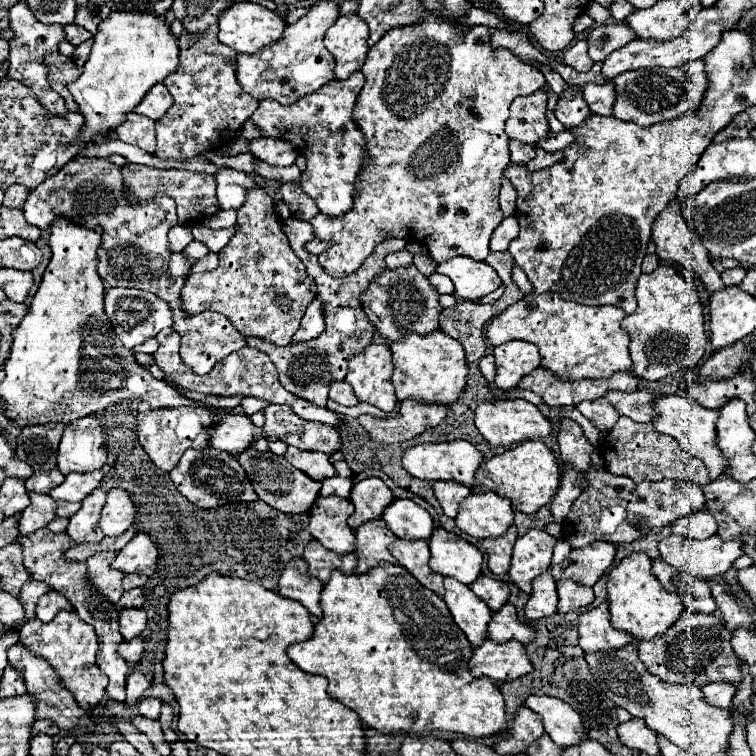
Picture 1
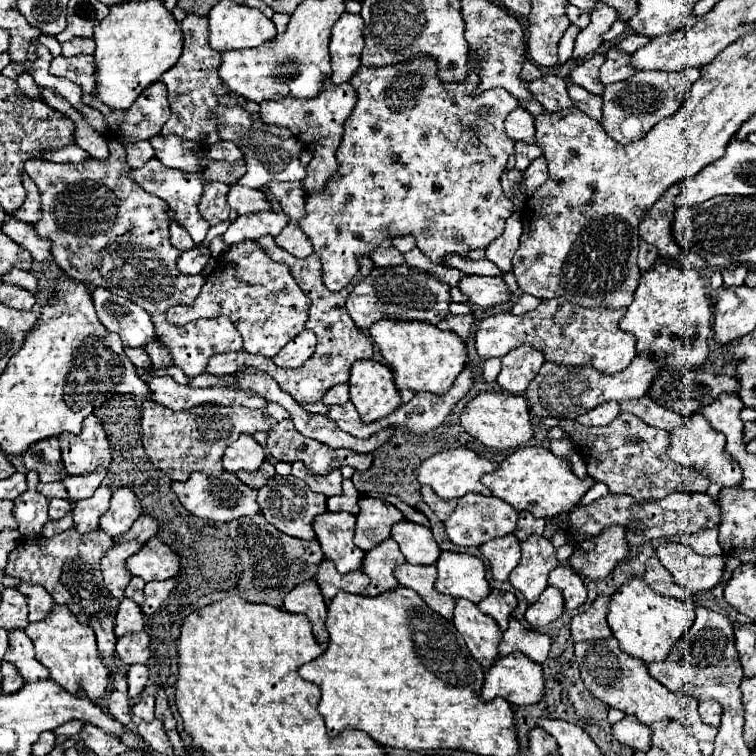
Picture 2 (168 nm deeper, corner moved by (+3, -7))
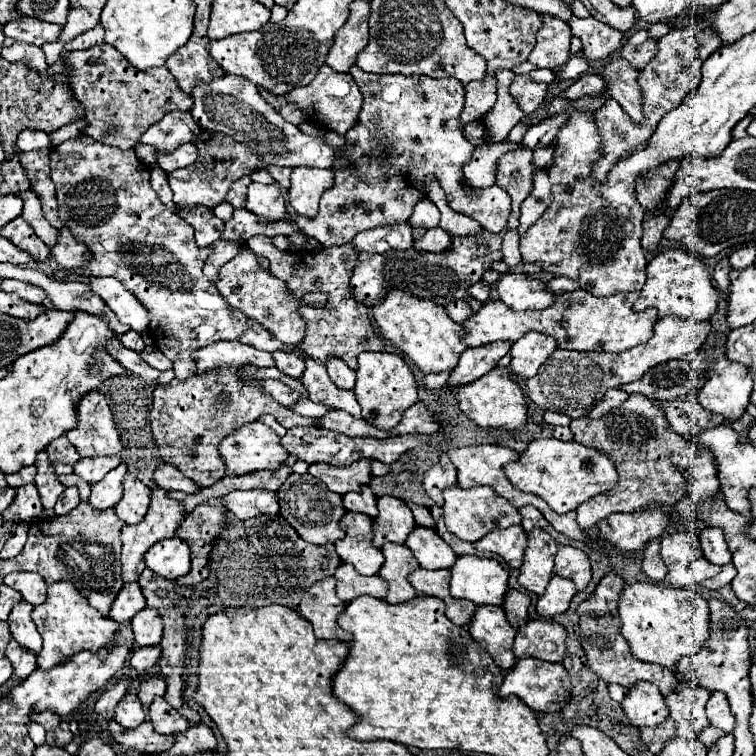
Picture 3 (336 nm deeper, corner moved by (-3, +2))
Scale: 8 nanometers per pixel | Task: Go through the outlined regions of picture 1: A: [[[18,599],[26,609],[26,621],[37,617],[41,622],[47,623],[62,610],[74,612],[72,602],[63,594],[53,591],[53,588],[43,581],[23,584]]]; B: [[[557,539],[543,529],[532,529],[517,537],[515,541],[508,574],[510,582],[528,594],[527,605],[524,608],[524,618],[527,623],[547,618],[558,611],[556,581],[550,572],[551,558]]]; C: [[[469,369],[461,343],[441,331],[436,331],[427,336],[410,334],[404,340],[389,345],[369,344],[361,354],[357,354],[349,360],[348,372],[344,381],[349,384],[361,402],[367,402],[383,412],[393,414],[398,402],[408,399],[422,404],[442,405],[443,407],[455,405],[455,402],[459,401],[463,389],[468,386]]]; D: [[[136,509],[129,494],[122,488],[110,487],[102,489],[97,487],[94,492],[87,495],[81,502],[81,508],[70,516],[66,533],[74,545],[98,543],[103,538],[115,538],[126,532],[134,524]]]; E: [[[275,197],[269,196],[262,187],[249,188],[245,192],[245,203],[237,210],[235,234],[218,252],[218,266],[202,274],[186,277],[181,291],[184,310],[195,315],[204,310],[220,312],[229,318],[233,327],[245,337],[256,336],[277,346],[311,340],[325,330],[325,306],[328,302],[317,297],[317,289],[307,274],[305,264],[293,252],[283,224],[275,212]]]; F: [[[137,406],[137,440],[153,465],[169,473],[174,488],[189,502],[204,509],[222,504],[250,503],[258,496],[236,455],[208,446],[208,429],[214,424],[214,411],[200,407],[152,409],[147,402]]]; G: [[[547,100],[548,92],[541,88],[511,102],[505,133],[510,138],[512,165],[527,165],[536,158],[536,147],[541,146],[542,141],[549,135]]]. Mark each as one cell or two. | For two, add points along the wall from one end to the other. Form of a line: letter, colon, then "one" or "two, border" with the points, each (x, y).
A: two, border (53, 591), (44, 594), (36, 602), (36, 616)
B: two, border (549, 569), (544, 570), (532, 581), (530, 595)
C: two, border (389, 345), (388, 348), (392, 354), (393, 365), (391, 382), (398, 401)
D: two, border (107, 489), (98, 521), (101, 531), (106, 536)
E: two, border (316, 297), (304, 309), (299, 326), (292, 336), (292, 342)
F: two, border (207, 446), (189, 447), (179, 457), (177, 463), (169, 472)
G: two, border (510, 140), (516, 139), (519, 142), (528, 143), (535, 147)

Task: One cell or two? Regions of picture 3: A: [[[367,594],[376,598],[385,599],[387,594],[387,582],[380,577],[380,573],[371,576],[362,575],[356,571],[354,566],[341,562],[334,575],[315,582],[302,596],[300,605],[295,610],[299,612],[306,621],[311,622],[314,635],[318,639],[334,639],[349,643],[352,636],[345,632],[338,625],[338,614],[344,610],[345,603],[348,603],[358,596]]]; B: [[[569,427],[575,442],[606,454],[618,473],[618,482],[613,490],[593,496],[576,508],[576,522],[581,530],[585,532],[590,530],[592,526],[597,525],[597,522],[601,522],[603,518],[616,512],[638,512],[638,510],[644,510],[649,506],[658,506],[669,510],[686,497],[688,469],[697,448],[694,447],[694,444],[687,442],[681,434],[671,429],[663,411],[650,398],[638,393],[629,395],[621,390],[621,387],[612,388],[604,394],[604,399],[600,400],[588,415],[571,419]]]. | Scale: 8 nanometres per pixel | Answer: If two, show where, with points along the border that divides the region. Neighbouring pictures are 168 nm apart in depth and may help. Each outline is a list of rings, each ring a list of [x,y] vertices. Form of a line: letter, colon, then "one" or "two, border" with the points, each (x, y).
A: two, border (333, 575), (335, 593), (344, 603)
B: two, border (629, 395), (616, 407), (613, 407), (600, 417), (593, 418), (586, 415)

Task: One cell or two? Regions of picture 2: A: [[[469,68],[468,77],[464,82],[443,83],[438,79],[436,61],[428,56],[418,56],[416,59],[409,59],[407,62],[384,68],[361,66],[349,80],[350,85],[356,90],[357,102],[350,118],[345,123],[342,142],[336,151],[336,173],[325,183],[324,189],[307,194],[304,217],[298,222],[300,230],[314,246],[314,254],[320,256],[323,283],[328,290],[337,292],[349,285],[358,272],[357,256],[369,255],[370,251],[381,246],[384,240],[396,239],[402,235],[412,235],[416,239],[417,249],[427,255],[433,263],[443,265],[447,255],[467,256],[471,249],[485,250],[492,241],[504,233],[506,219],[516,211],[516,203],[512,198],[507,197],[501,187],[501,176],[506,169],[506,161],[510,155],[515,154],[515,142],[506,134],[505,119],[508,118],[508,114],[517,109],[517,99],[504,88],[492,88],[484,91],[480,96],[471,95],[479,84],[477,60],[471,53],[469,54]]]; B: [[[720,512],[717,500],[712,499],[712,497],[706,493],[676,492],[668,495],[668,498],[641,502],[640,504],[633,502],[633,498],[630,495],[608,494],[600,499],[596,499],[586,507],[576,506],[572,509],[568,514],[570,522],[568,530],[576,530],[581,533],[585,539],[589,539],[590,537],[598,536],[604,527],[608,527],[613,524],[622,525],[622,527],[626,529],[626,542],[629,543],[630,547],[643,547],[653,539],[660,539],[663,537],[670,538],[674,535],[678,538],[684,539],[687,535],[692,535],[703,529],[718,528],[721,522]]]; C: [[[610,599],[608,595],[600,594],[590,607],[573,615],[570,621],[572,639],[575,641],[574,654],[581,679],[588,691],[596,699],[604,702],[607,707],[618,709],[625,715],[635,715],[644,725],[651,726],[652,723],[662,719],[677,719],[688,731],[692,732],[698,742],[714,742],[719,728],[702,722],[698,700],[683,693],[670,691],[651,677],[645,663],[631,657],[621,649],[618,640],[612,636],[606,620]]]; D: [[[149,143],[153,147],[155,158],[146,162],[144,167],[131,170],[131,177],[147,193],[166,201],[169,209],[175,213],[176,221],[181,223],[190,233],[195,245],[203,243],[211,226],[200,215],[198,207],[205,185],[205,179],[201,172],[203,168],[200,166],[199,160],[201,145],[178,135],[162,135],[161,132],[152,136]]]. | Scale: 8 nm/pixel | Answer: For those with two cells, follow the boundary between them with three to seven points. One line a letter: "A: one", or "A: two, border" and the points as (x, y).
A: one
B: one
C: two, border (613, 636), (594, 639), (575, 642)
D: two, border (154, 158), (157, 158), (171, 168), (188, 172), (201, 172)

